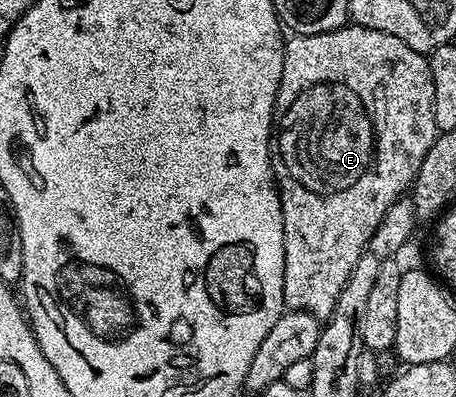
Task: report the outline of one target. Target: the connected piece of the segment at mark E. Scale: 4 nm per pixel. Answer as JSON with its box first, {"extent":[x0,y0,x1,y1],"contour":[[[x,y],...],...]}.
{"extent":[274,24,438,320],"contour":[[[345,24],[338,27],[337,30],[331,30],[330,32],[322,32],[321,34],[298,34],[289,37],[287,41],[285,41],[282,80],[278,84],[276,113],[274,115],[274,173],[276,175],[276,184],[280,191],[280,203],[282,204],[282,224],[284,225],[284,305],[288,310],[305,310],[307,314],[313,314],[315,318],[321,320],[326,320],[332,315],[334,308],[338,304],[338,292],[342,292],[346,280],[350,280],[350,272],[354,268],[354,264],[358,264],[362,252],[368,248],[370,236],[374,236],[378,224],[382,224],[382,216],[386,216],[390,204],[394,204],[401,196],[409,193],[412,183],[416,181],[418,168],[422,164],[426,152],[430,152],[430,148],[436,142],[437,137],[438,131],[434,124],[434,80],[430,72],[430,64],[425,55],[419,54],[414,48],[410,48],[410,44],[402,44],[402,40],[398,40],[398,36],[390,36],[390,32],[378,32],[374,28]]]}

